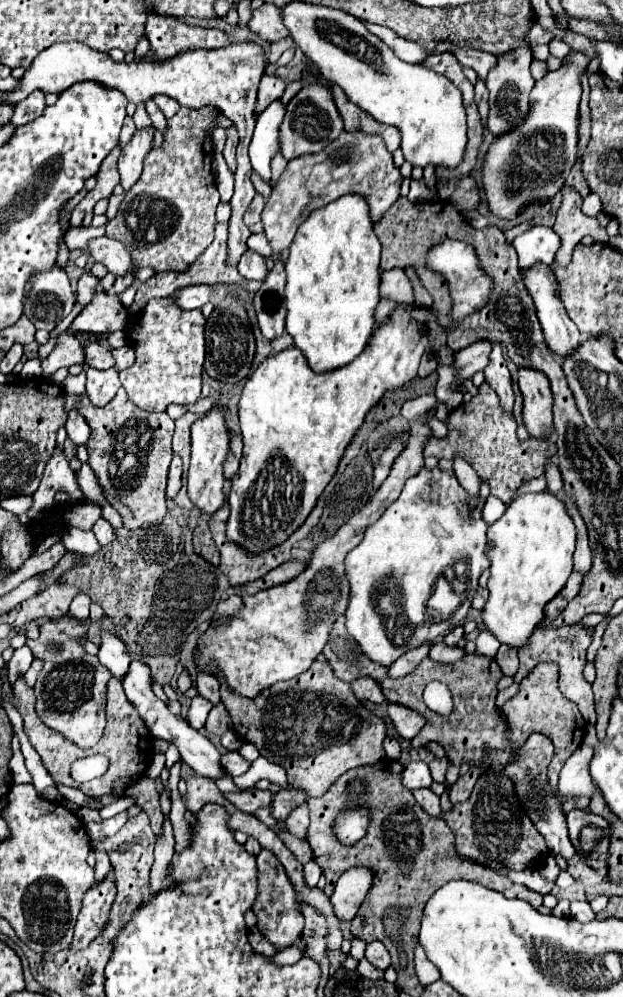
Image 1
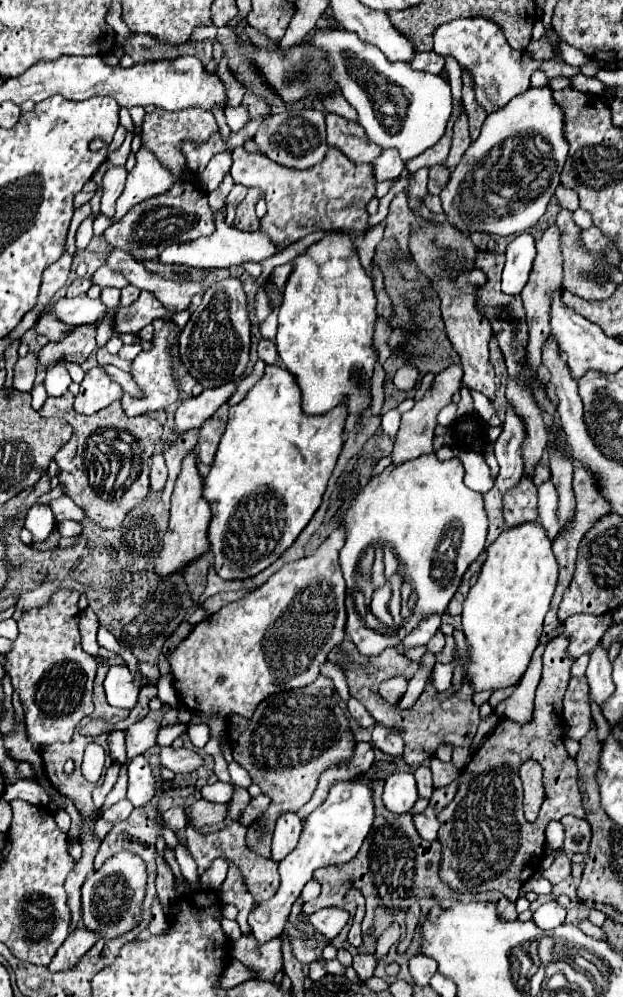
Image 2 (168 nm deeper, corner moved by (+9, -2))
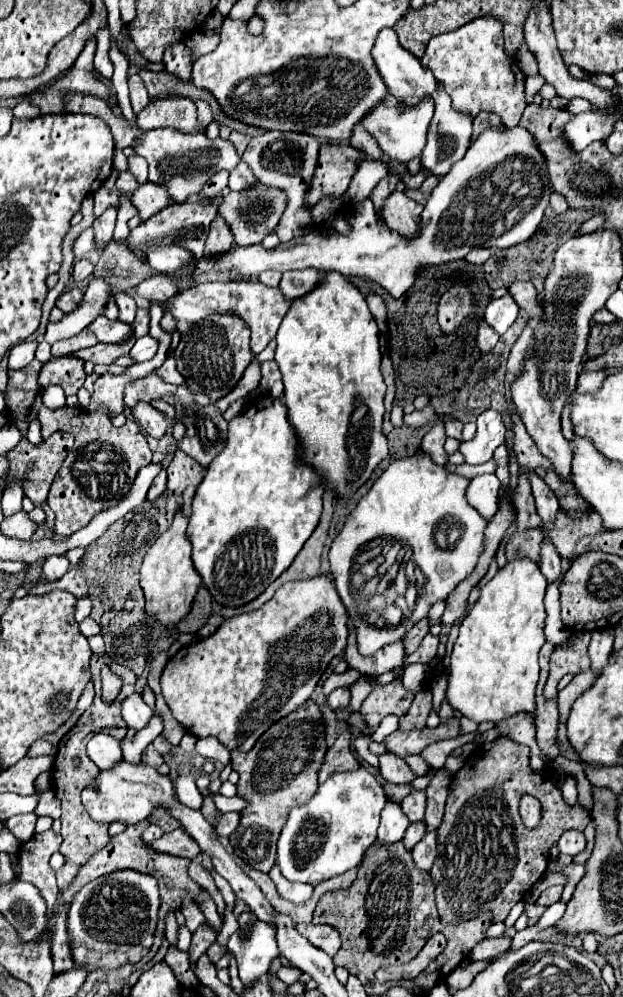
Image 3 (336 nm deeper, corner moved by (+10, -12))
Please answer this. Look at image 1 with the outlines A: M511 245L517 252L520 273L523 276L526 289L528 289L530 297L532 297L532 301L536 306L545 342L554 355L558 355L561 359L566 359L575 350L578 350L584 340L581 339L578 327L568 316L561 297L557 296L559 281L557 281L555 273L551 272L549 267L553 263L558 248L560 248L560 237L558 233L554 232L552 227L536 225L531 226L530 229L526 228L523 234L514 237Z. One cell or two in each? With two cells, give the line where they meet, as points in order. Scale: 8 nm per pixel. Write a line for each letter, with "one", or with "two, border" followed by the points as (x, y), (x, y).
A: two, border (548, 265), (538, 262), (529, 270), (521, 273)

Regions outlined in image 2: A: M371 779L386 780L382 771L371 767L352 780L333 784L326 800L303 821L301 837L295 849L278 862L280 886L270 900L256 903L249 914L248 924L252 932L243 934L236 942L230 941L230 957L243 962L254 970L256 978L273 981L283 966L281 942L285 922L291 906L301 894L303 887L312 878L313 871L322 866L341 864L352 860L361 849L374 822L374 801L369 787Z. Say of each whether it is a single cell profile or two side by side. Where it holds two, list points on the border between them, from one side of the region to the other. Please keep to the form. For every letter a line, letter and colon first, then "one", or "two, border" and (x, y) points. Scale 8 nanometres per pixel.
A: two, border (252, 932), (254, 937), (261, 943), (277, 935), (280, 936)

